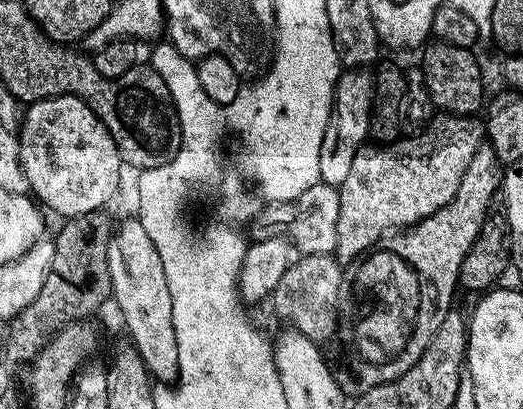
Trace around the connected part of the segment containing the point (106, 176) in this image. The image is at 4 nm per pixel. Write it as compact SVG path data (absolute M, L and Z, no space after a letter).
M74 95L41 99L24 108L19 157L25 180L29 182L29 191L46 208L49 206L55 214L65 219L74 219L83 213L102 210L106 206L104 203L112 201L113 194L116 193L117 186L121 183L123 164L111 133L107 133L103 121L99 121L96 113L82 99Z

